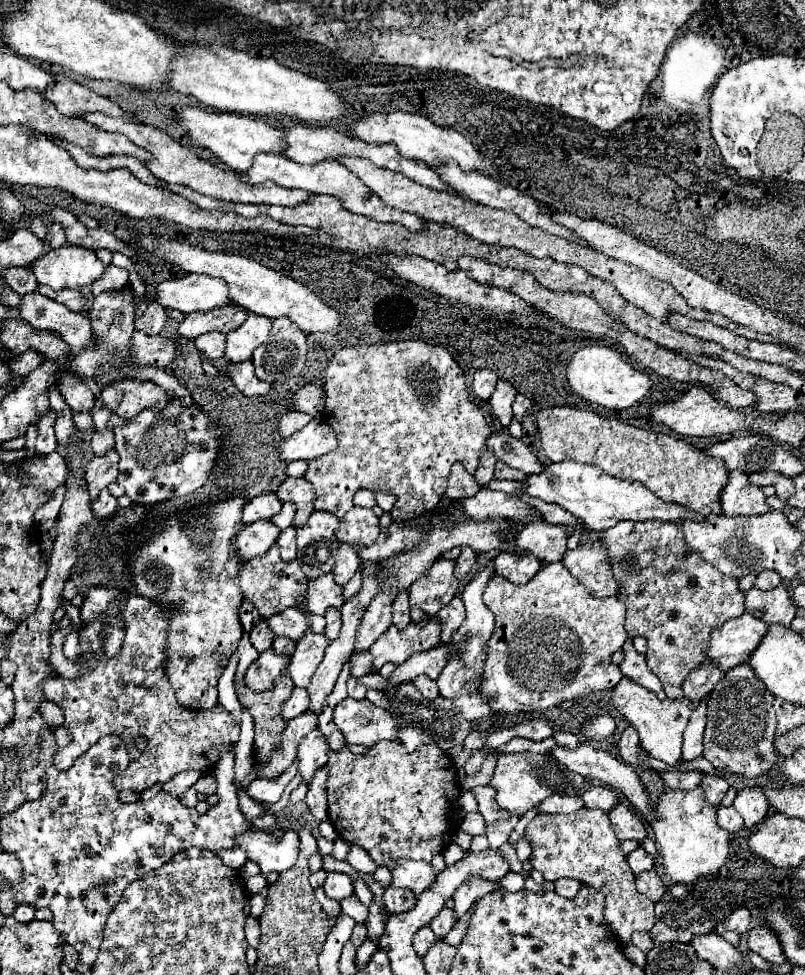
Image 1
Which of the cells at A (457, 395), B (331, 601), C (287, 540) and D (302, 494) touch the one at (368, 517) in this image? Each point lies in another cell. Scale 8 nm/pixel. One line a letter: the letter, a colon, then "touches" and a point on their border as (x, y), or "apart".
A: touches (345, 514)
B: apart
C: apart
D: apart

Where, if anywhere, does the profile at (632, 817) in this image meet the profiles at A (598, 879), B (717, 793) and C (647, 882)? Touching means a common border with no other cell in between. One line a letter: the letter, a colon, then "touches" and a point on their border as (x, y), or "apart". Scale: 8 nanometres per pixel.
A: touches (612, 827)
B: apart
C: apart

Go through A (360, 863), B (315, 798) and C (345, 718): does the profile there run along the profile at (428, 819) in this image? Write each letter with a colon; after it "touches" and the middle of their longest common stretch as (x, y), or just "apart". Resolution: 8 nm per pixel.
A: touches (366, 851)
B: touches (326, 791)
C: touches (382, 740)

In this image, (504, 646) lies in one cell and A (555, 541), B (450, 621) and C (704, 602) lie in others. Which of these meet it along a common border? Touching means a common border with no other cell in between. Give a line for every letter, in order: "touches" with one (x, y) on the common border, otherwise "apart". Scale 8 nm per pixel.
A: touches (553, 562)
B: apart
C: touches (625, 614)

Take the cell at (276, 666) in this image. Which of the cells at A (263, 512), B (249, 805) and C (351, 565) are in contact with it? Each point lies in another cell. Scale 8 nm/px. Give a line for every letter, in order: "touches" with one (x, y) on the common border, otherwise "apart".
A: apart
B: apart
C: apart

